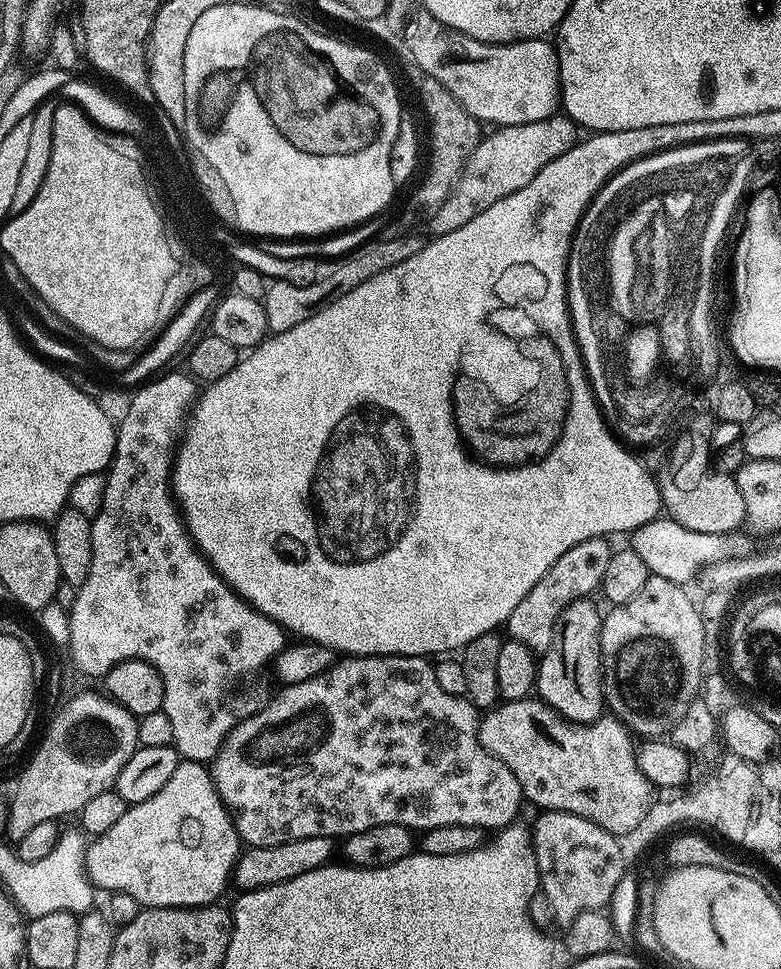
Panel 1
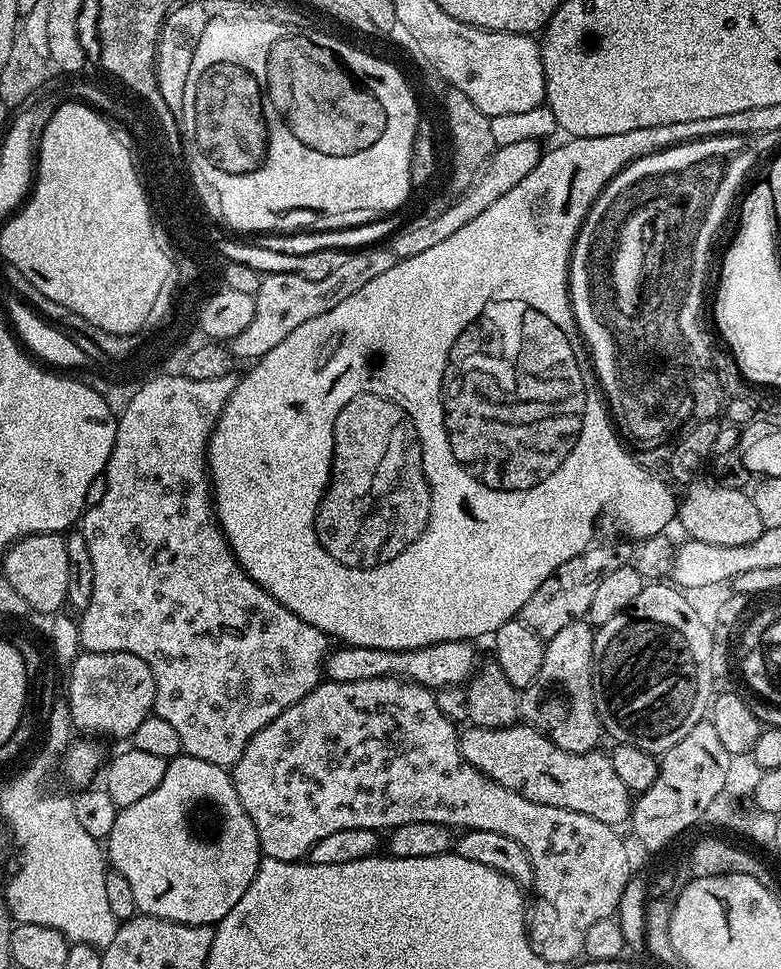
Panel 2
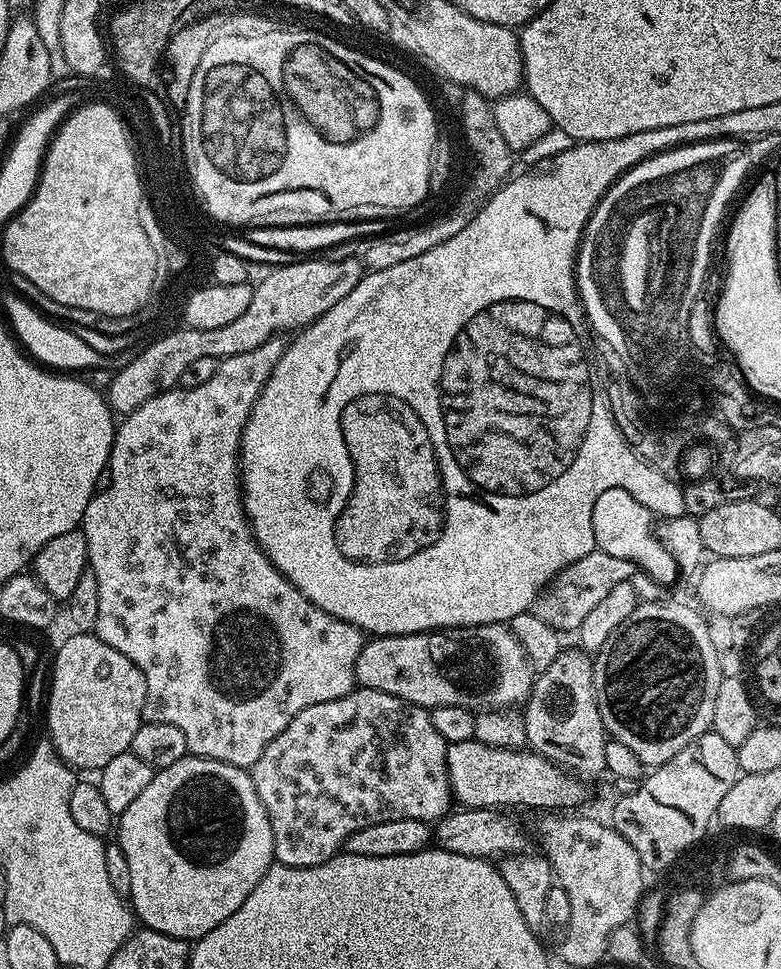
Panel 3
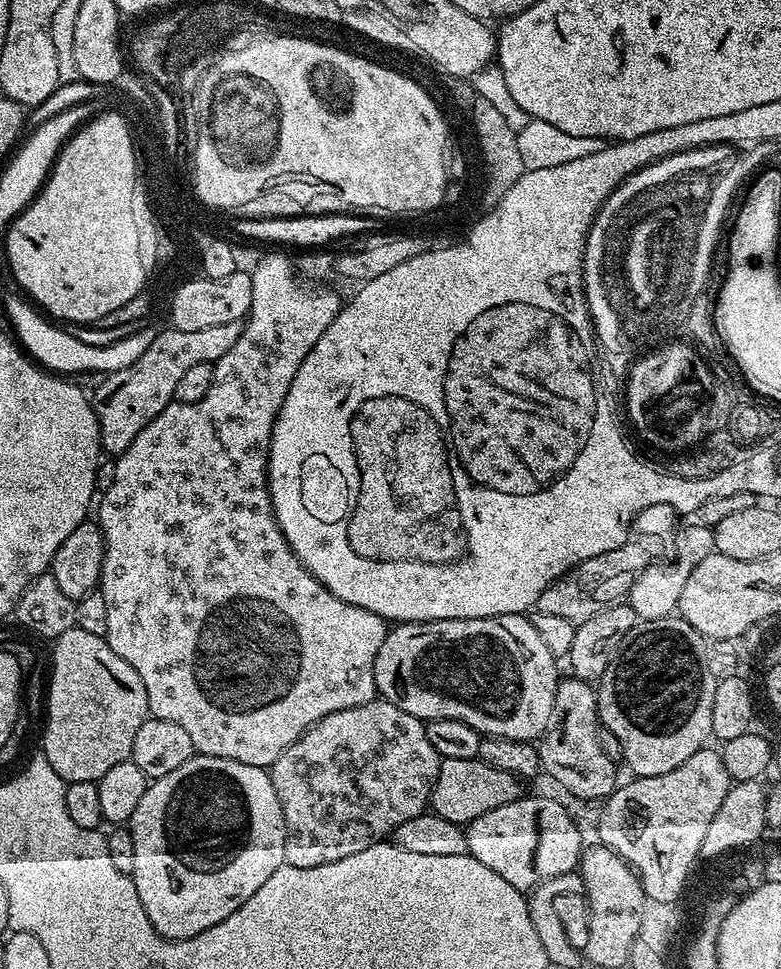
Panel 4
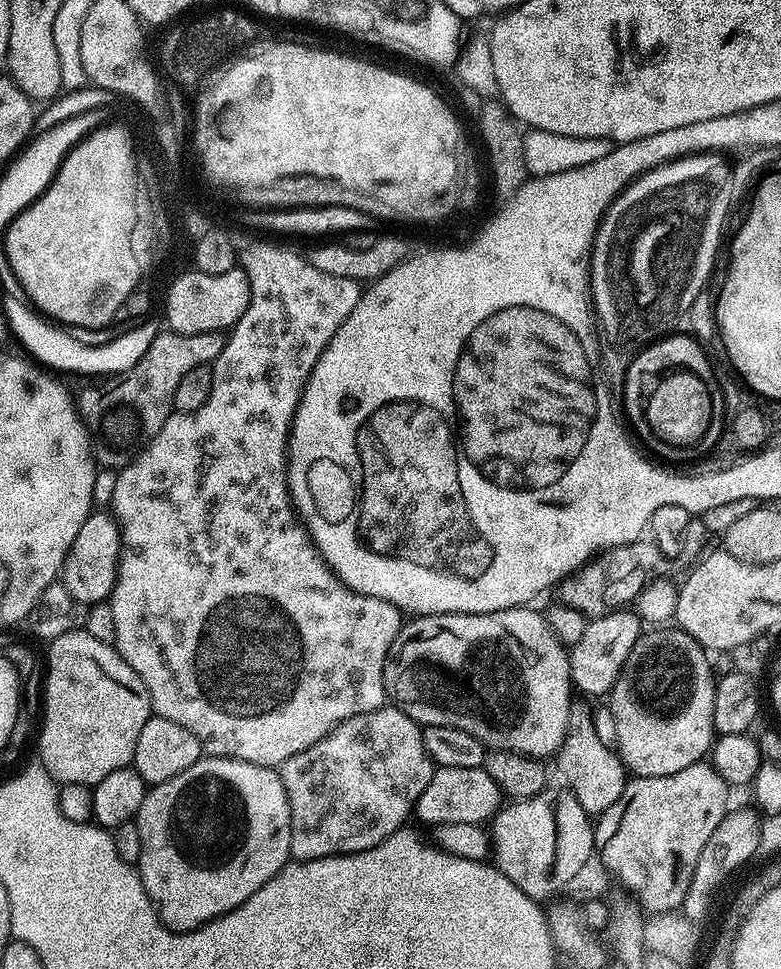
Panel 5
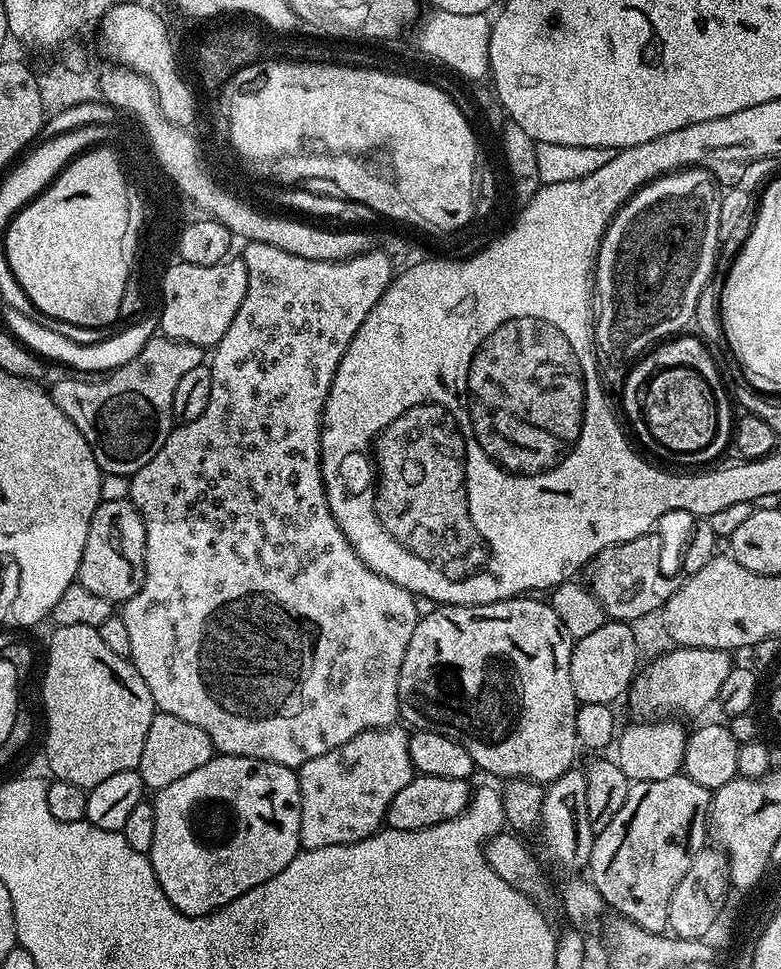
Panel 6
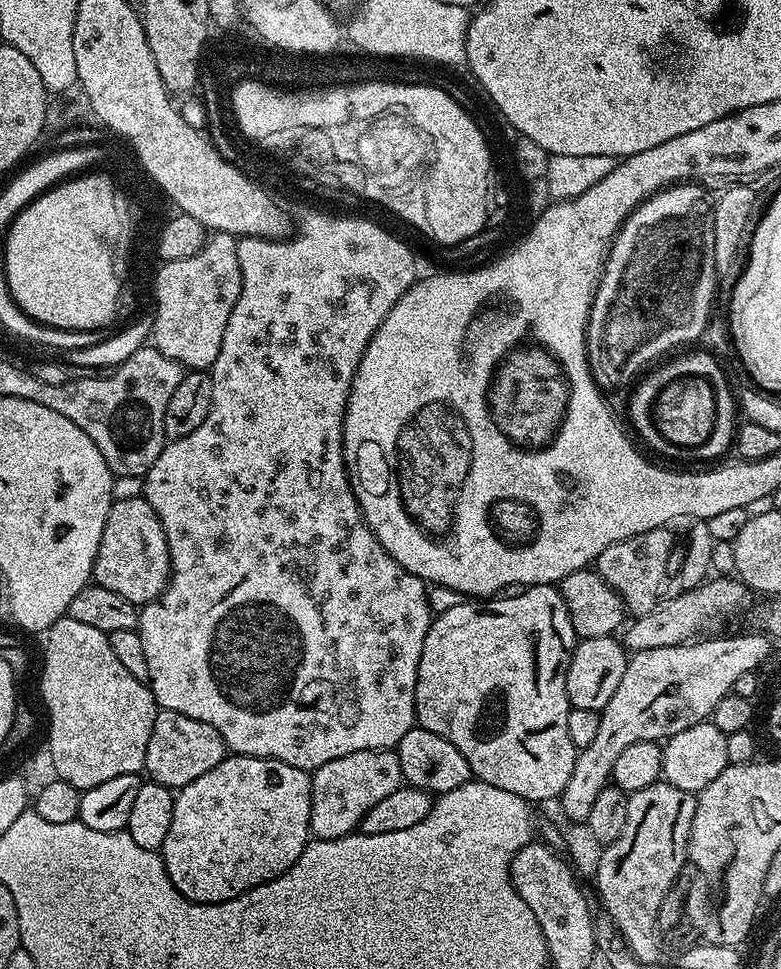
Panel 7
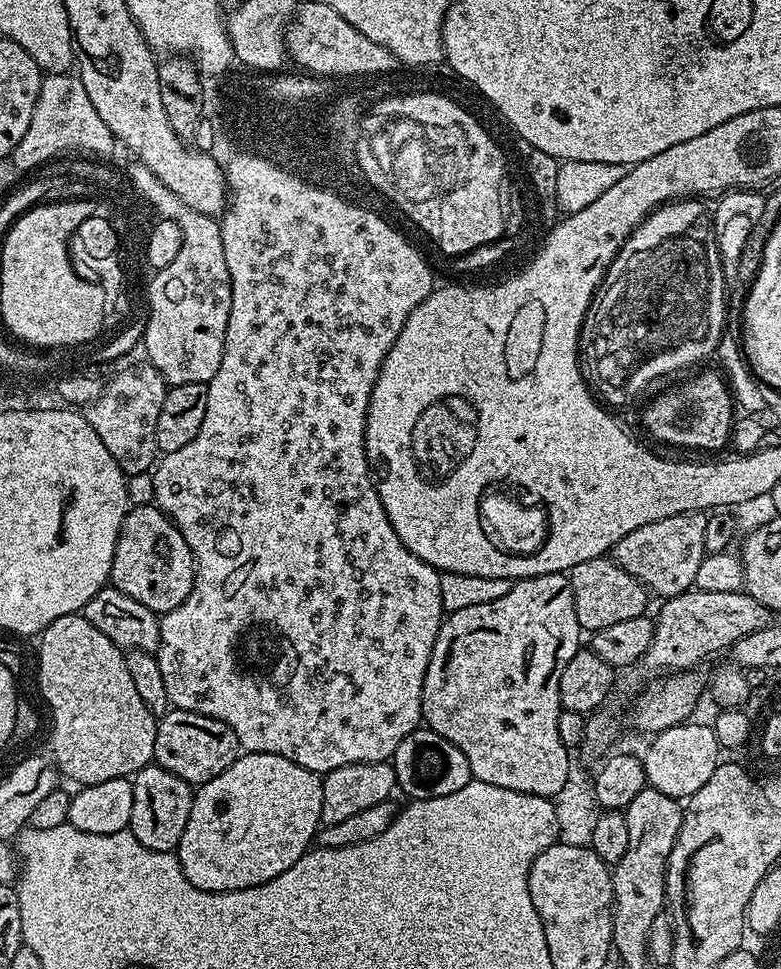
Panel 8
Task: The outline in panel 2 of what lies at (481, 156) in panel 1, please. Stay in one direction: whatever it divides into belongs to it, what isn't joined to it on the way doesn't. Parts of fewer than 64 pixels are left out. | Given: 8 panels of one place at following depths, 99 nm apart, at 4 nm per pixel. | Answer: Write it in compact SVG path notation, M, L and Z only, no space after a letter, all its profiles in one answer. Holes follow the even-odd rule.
M539 140L515 142L497 147L489 160L484 163L484 167L476 173L476 178L471 186L460 196L455 197L449 203L453 203L449 208L442 209L437 216L432 216L429 220L420 220L417 224L405 223L399 231L391 235L390 247L396 255L396 259L414 258L414 254L422 254L425 250L440 245L444 239L450 238L450 234L462 230L462 226L466 226L466 222L478 218L478 214L482 214L482 210L486 210L493 202L498 202L498 198L502 198L502 194L514 190L514 186L518 186L518 182L522 182L522 178L526 178L526 174L530 174L530 170L534 170L534 166L538 166L541 155L542 144Z

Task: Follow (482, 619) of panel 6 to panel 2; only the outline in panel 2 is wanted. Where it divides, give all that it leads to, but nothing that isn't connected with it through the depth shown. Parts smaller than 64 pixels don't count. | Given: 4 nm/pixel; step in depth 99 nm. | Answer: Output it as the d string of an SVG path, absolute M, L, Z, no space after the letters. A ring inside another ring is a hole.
M467 640L454 642L438 642L434 646L426 646L418 650L395 652L394 650L378 650L370 646L336 646L329 651L323 675L329 680L338 682L358 682L362 678L382 678L383 676L400 676L403 680L412 680L425 688L445 688L447 684L463 685L477 671L475 643Z

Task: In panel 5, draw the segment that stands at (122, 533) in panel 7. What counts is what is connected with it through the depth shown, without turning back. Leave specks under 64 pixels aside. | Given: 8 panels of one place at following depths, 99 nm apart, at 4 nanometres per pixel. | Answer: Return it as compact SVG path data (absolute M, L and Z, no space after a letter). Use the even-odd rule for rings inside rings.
M93 510L86 522L82 522L82 530L78 530L59 575L66 590L70 590L79 604L103 604L111 597L116 586L116 576L120 573L120 546L120 525L115 515L108 510Z

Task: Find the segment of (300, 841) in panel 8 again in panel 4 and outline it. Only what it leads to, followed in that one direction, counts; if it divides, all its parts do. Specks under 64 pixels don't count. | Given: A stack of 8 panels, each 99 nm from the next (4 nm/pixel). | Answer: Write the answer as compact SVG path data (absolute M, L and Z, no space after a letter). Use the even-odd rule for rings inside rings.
M193 754L186 762L182 762L182 766L178 766L178 770L170 770L170 774L152 780L126 826L134 838L134 870L130 874L132 881L138 890L138 898L142 898L142 906L146 906L146 918L150 918L154 930L166 940L194 938L194 934L202 934L202 930L210 930L210 926L218 926L222 918L230 918L230 914L234 914L234 910L238 910L238 906L242 906L242 902L246 902L246 898L253 896L254 890L258 890L258 886L262 886L262 882L266 882L270 874L274 874L274 870L284 865L286 818L282 814L282 802L278 802L278 794L274 794L271 775L258 766L246 766L242 762L234 762L226 758Z

